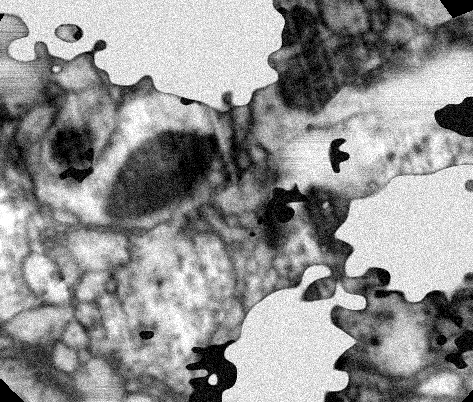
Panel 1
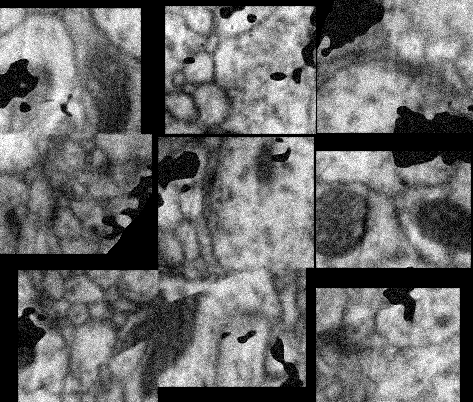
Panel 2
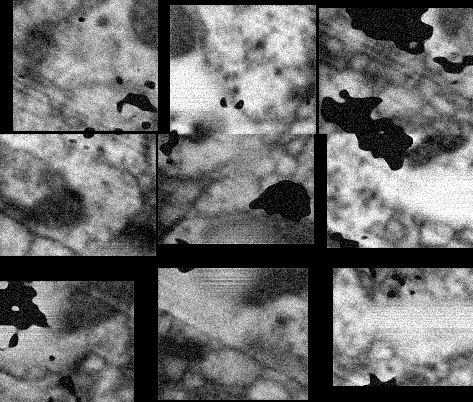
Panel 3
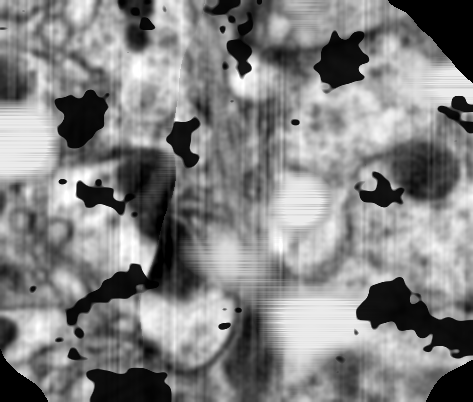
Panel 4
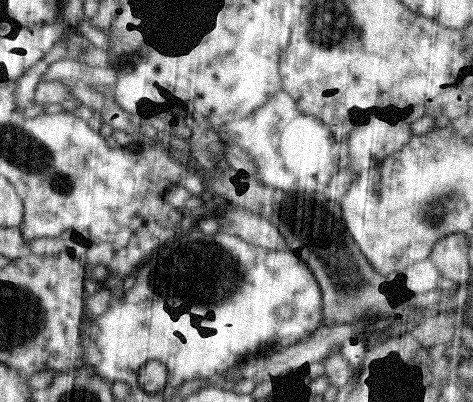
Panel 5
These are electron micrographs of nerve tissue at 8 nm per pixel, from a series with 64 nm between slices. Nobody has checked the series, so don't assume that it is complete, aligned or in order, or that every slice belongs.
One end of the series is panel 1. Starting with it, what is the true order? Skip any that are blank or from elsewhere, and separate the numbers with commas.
1, 2, 3, 4, 5

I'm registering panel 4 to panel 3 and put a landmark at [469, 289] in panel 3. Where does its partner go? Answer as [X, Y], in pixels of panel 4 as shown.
[16, 88]

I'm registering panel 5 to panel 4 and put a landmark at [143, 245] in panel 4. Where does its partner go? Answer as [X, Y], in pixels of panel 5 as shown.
[222, 317]

